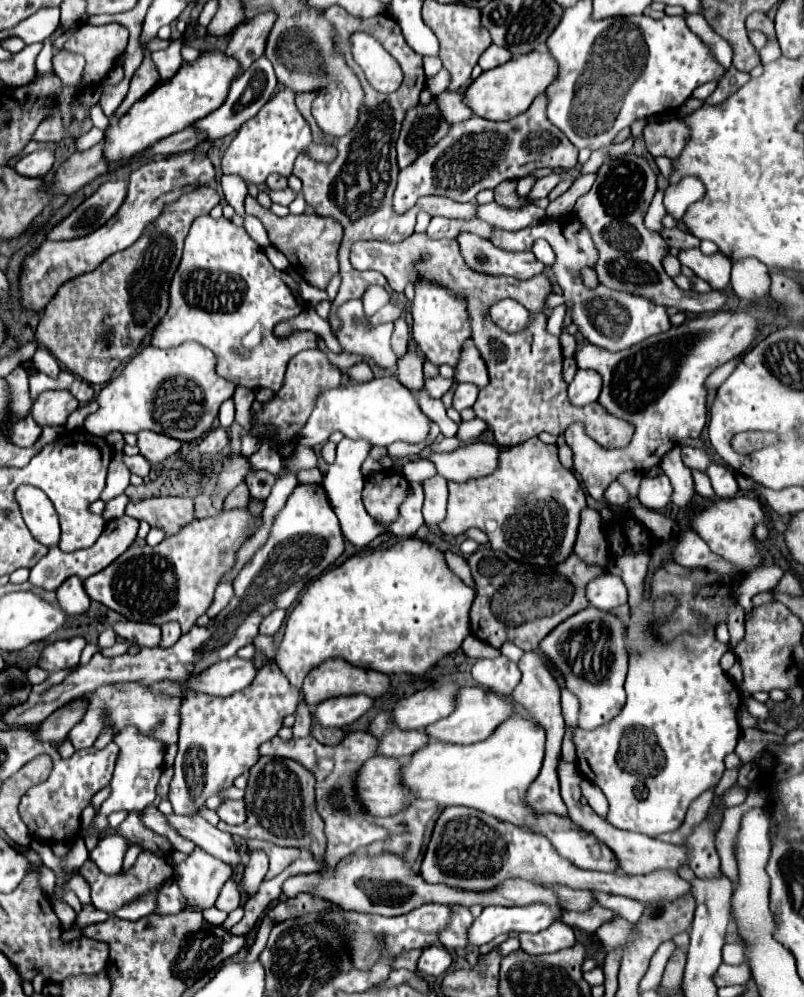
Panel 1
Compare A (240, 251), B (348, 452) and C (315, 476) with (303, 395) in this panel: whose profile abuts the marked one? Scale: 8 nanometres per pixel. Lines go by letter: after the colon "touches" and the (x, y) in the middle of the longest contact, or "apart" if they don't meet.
A: touches (289, 362)
B: apart
C: apart

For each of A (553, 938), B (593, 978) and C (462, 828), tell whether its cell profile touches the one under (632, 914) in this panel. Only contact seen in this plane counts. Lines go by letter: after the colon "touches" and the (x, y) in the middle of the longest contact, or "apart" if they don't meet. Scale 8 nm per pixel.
A: apart
B: apart
C: touches (618, 895)

